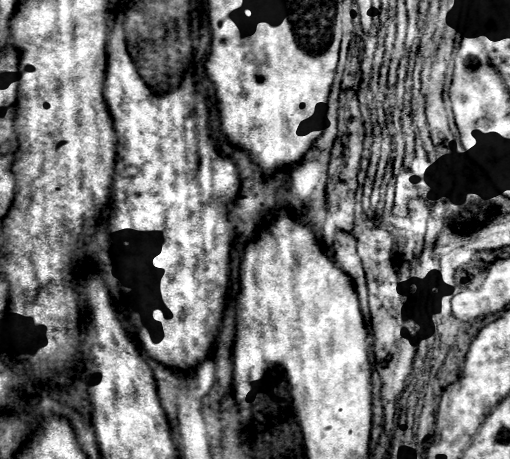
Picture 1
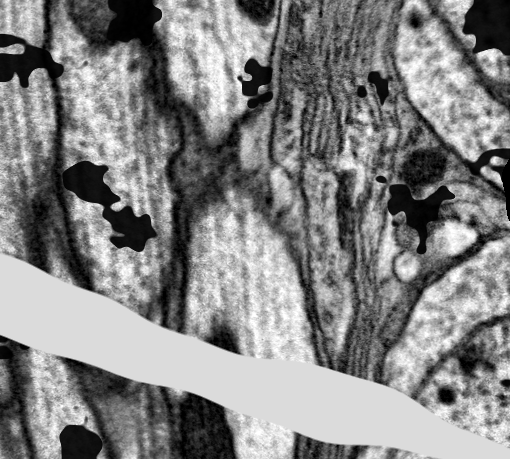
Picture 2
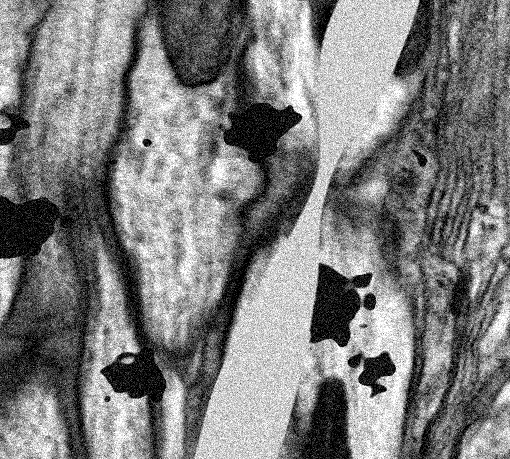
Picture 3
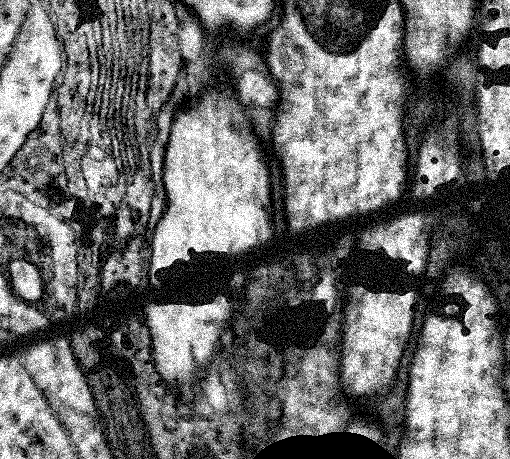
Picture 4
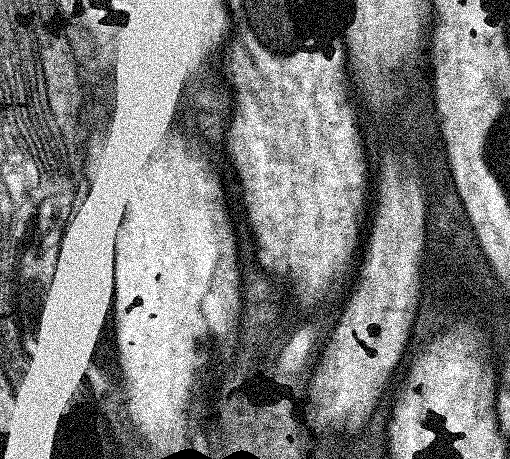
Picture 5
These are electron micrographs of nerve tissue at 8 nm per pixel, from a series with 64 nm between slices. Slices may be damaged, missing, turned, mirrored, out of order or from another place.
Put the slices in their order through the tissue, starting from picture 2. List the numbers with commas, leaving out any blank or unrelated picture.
2, 1, 3, 5, 4

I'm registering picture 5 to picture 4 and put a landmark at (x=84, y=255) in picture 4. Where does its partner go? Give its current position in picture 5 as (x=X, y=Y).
(x=0, y=252)

